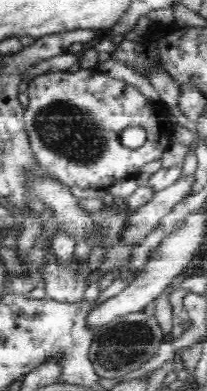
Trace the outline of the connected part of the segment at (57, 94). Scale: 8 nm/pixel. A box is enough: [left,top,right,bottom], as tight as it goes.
[24,68,172,190]

